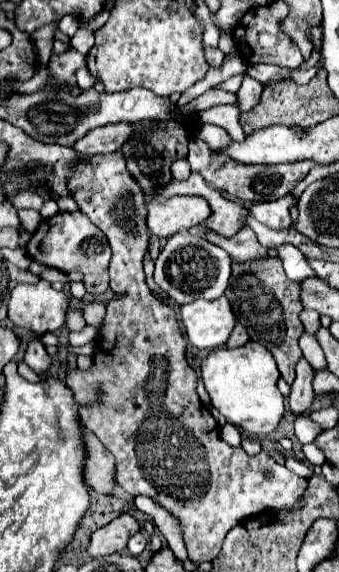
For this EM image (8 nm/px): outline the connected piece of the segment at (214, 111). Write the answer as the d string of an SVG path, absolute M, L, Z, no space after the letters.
M239 101L229 103L229 105L217 105L209 107L205 111L195 111L189 117L195 123L211 123L223 127L235 141L243 141L245 133L239 125Z

